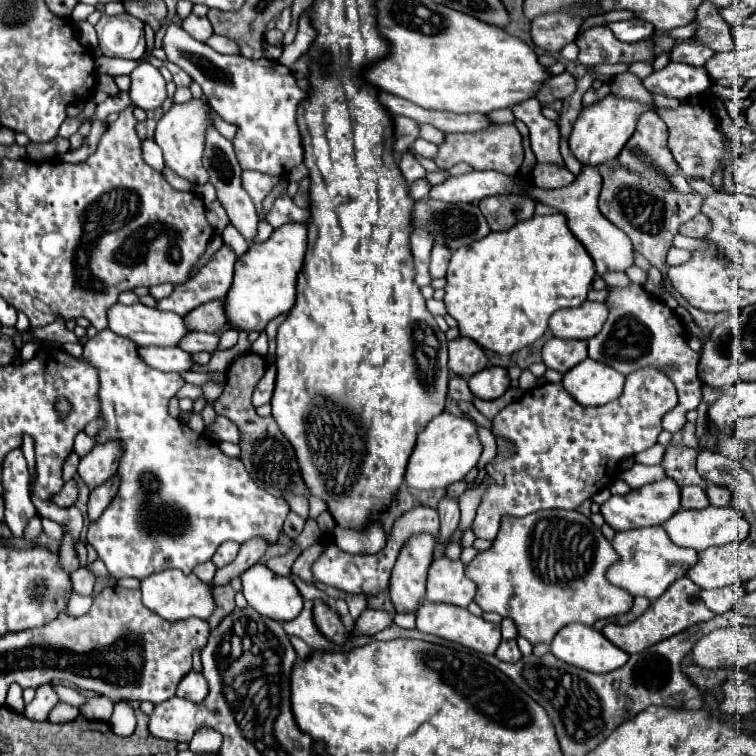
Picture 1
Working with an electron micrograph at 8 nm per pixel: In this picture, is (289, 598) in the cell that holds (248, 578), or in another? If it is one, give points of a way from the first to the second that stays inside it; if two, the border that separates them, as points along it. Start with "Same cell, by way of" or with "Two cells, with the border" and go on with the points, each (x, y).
Same cell, by way of (271, 588)

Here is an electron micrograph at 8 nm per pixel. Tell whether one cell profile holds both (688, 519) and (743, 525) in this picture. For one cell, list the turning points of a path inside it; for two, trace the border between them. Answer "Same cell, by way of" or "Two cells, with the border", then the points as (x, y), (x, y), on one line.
Same cell, by way of (691, 528), (727, 512)

